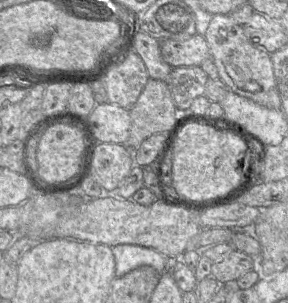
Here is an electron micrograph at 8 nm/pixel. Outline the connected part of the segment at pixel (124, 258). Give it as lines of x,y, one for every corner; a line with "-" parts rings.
119,244
111,248
115,258
115,277
121,277
143,265
152,266
160,276
168,267
170,270
172,259
153,248
134,244

